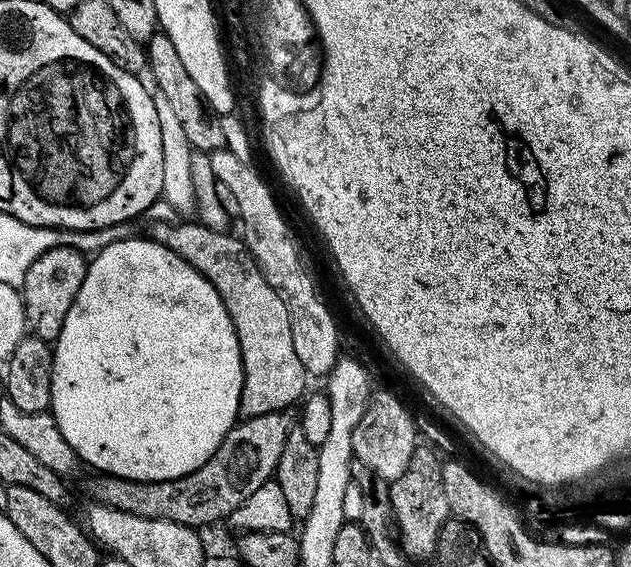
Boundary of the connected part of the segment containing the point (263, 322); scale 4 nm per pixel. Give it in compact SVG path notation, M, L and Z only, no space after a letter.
M200 220L177 221L181 222L155 223L151 237L154 242L171 248L171 252L187 260L191 268L199 271L215 288L215 292L219 292L231 316L245 373L240 417L246 419L288 411L292 402L300 403L307 394L307 375L295 352L295 340L291 336L288 302L280 290L267 284L249 247L240 237L232 238L232 233L207 228Z

